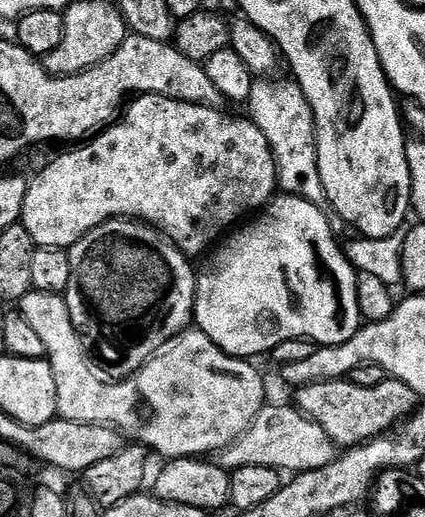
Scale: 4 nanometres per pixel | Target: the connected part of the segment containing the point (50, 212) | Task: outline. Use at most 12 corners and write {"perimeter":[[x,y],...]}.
{"perimeter":[[139,95],[30,178],[70,250],[116,219],[188,258],[271,204],[254,121]]}

